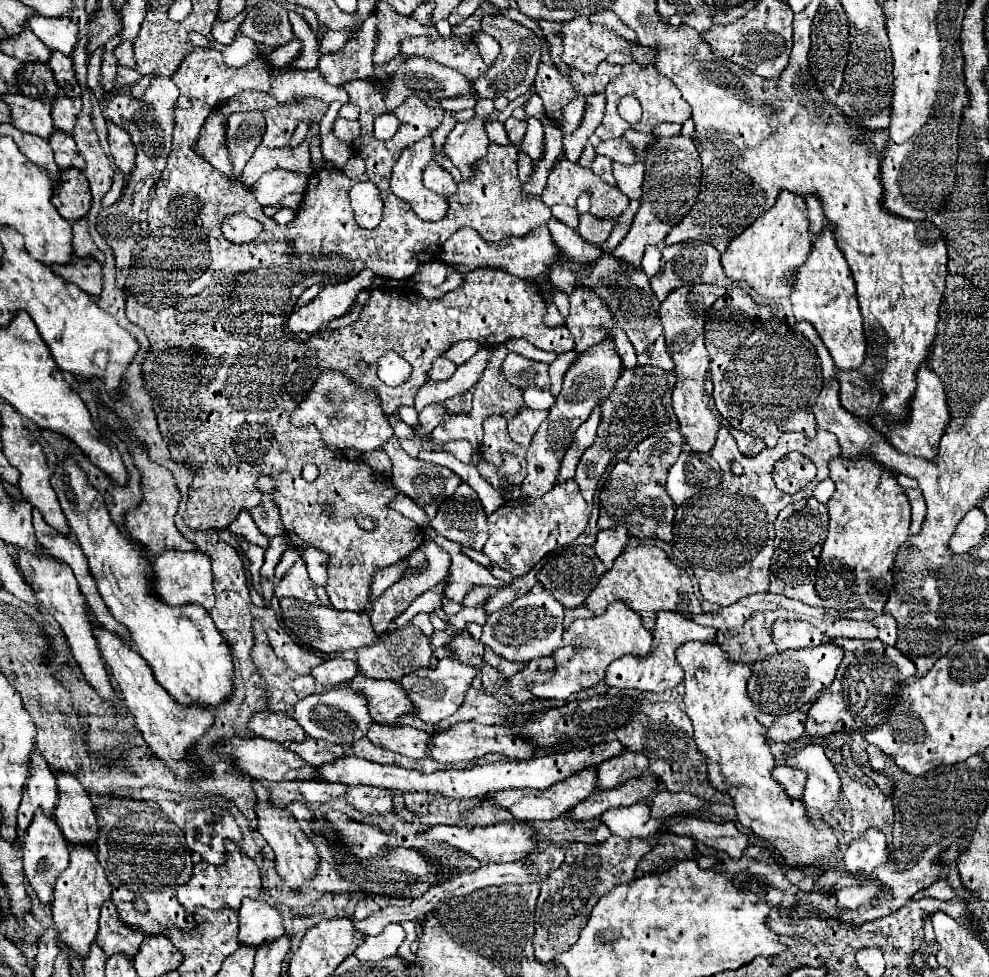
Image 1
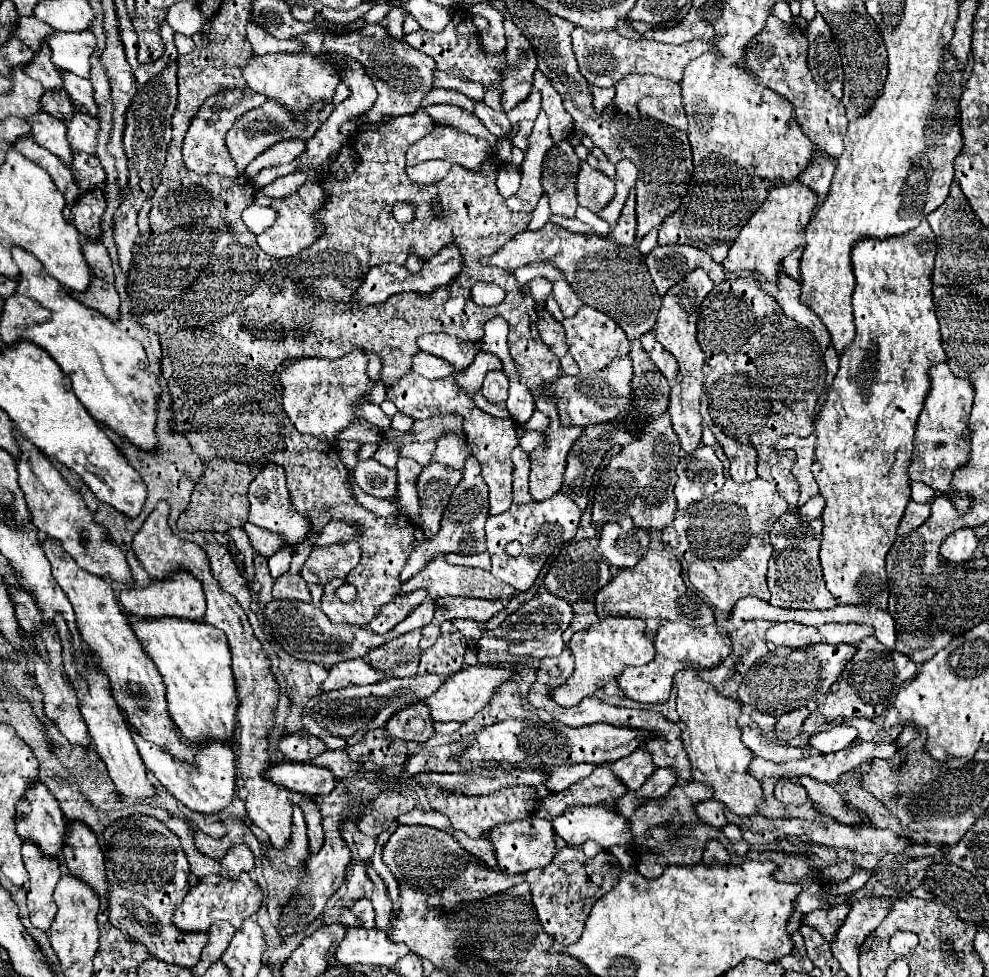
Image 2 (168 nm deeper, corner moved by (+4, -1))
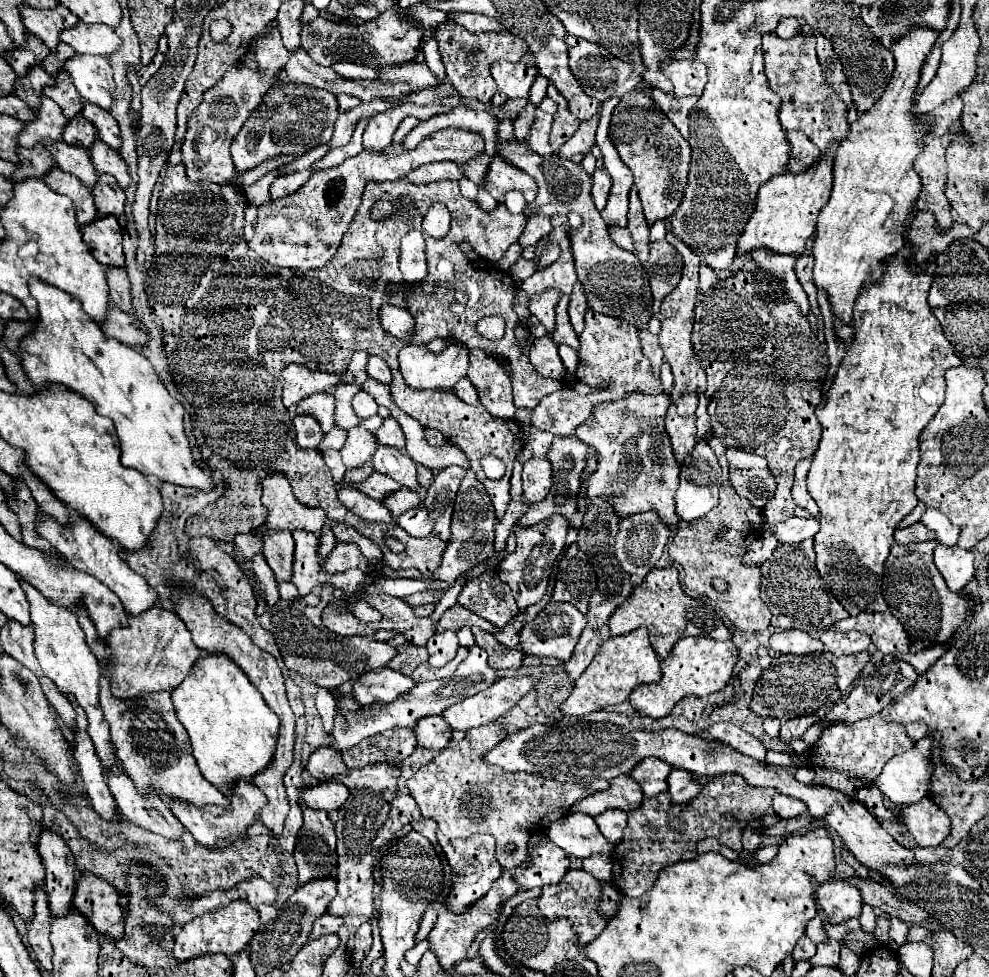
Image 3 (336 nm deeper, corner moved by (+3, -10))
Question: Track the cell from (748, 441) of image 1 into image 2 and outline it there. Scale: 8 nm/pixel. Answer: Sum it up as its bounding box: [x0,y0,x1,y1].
[713,429,757,483]

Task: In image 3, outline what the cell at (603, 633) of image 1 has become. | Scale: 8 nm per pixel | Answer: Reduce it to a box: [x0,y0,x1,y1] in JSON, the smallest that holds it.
[560,628,662,718]

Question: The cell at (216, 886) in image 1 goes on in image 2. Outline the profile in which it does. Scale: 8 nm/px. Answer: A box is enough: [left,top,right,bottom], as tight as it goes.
[173,873,261,931]

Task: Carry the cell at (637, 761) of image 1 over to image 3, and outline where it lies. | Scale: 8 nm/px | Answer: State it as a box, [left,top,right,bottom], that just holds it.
[630,758,670,798]

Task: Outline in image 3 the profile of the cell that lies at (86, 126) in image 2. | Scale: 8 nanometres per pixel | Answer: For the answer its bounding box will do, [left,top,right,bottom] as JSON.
[90,140,132,190]

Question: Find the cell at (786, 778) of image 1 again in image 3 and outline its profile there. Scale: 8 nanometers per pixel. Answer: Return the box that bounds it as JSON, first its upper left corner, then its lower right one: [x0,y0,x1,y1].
[772,794,806,818]

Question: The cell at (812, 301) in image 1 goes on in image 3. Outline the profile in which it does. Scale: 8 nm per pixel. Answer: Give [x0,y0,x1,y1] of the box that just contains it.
[812,28,938,322]

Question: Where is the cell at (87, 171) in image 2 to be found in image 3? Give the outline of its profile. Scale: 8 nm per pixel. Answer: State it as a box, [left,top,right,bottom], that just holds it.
[92,174,126,228]

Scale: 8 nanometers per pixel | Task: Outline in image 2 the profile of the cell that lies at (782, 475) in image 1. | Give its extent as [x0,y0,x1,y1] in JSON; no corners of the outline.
[697,279,825,507]

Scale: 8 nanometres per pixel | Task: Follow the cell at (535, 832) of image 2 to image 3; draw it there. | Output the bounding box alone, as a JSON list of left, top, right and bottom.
[514,834,570,890]

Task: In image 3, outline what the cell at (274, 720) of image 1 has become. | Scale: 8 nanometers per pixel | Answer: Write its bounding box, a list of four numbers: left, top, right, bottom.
[306,746,348,782]

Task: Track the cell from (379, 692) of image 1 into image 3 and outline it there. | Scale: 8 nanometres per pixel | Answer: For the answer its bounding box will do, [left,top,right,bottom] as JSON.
[414,716,452,750]

